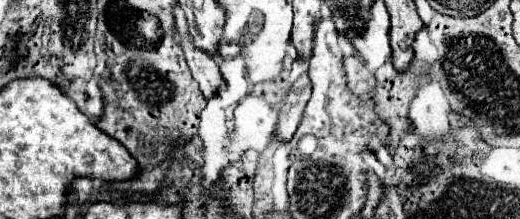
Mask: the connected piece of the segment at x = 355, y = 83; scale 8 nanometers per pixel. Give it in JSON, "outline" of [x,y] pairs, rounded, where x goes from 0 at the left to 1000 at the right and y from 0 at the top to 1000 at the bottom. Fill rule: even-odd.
{"outline":[[[665,260],[662,306],[665,306],[665,352],[669,352],[669,388],[677,425],[685,434],[719,425],[719,397],[723,397],[719,333],[708,324],[685,260]]]}

